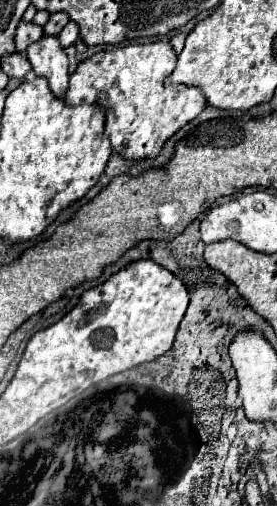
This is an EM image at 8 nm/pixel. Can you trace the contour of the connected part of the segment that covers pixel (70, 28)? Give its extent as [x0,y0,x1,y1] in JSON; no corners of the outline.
[59,21,79,47]

